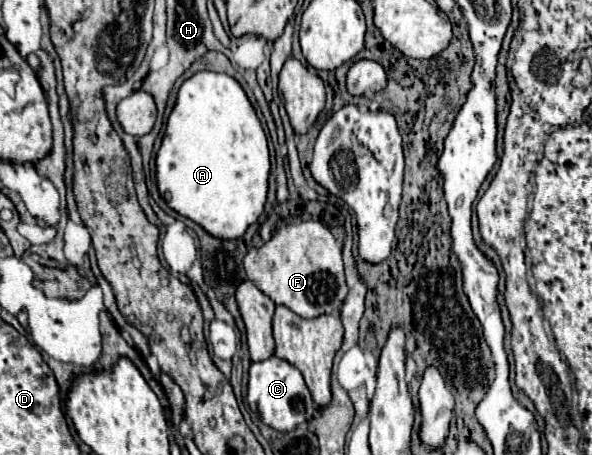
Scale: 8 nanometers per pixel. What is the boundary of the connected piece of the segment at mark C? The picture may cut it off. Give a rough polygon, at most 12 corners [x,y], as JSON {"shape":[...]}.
{"shape":[[275,355],[251,363],[247,403],[289,433],[317,409],[303,375]]}

